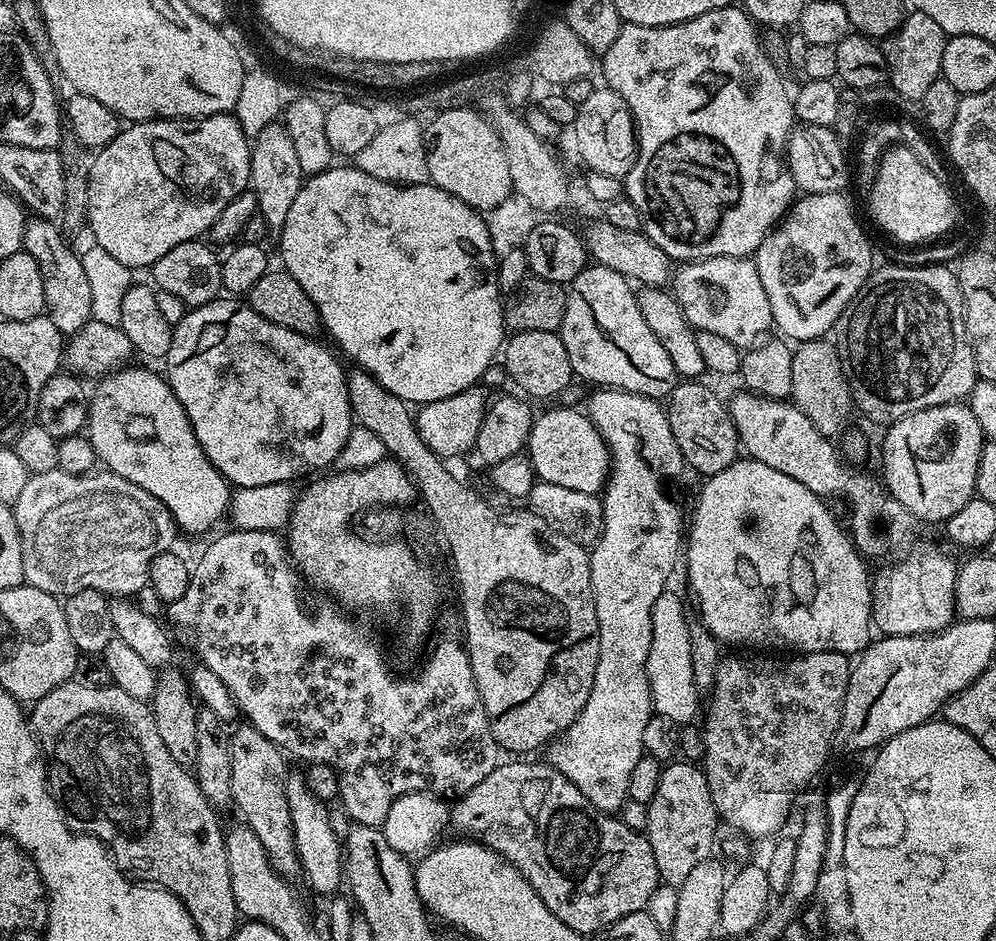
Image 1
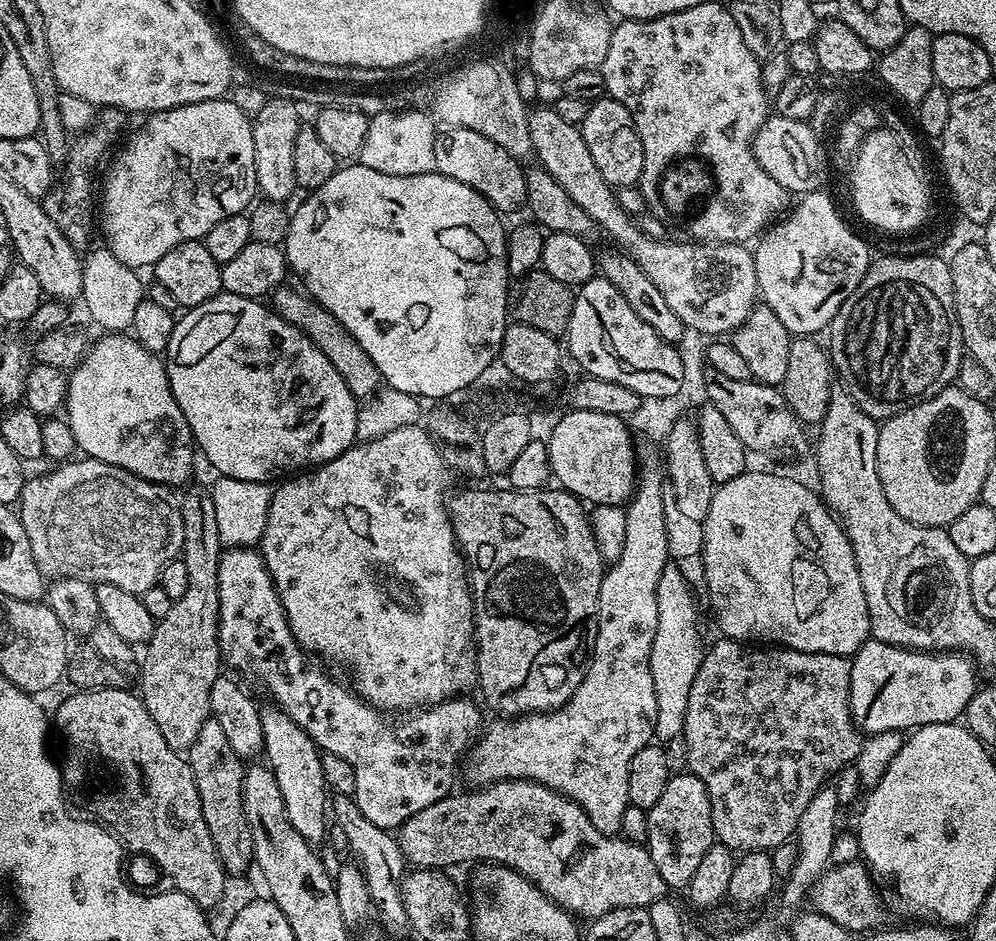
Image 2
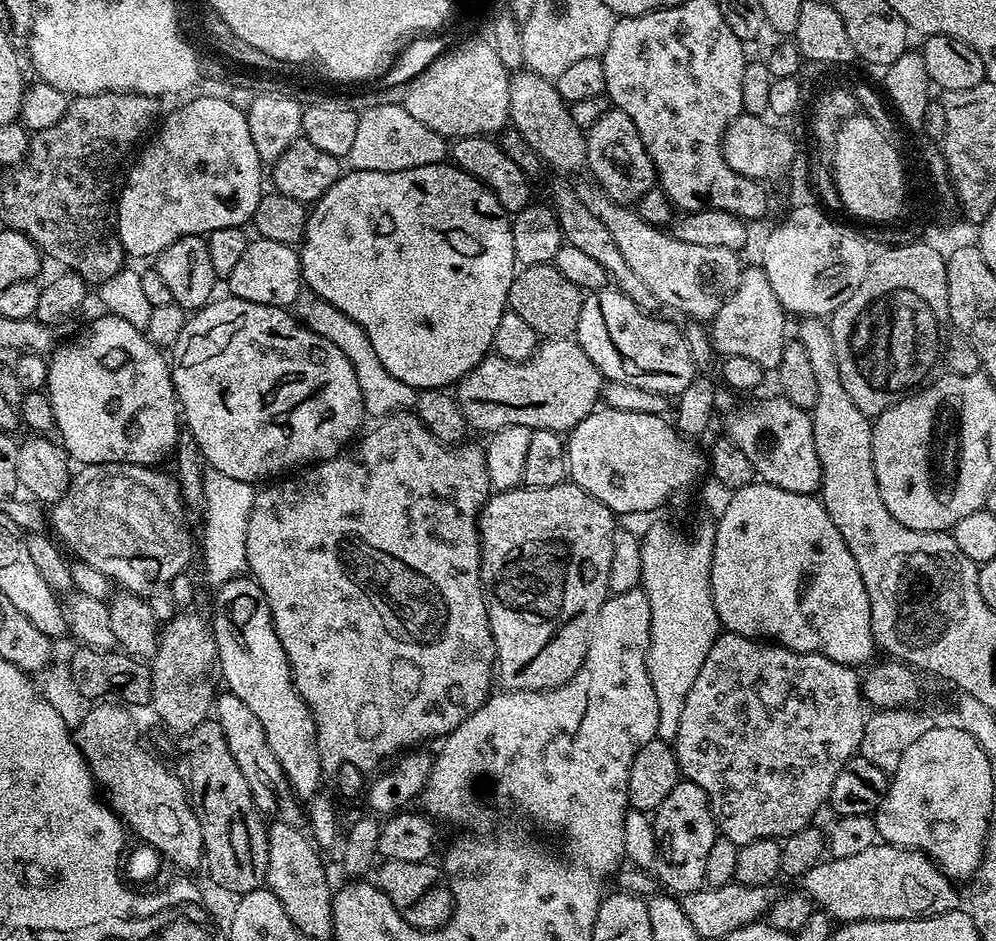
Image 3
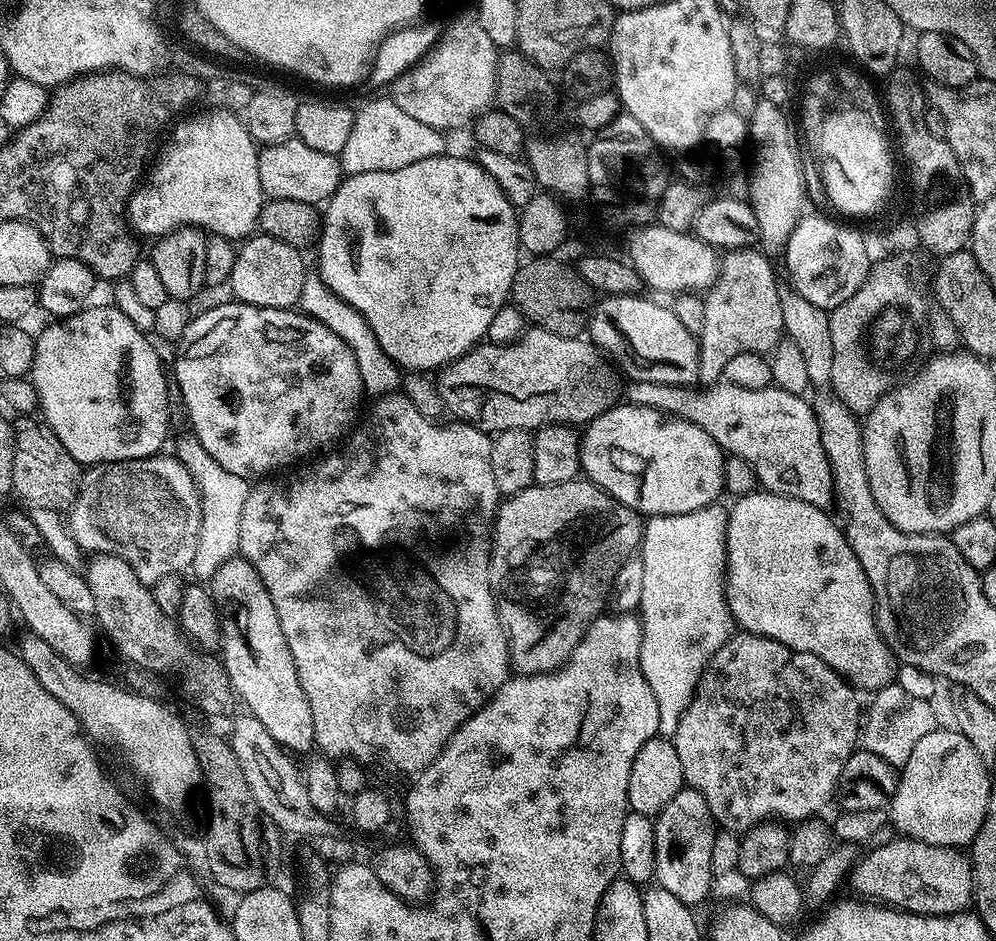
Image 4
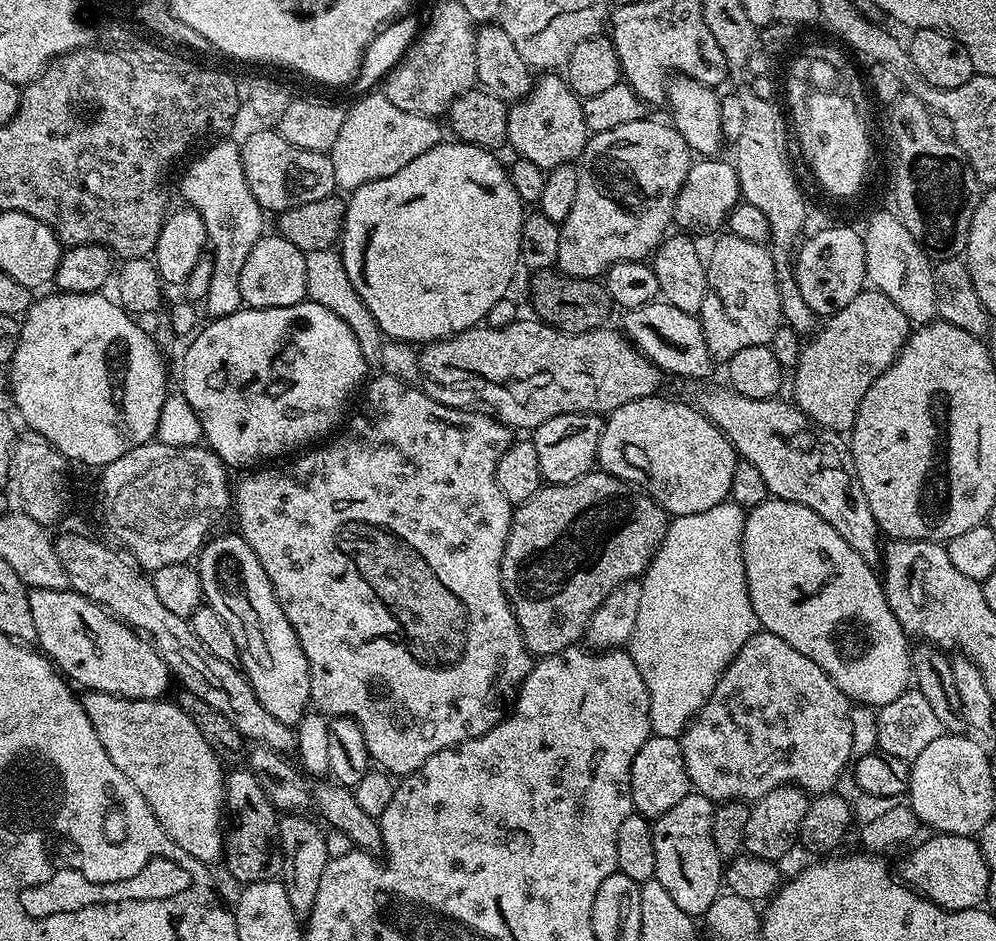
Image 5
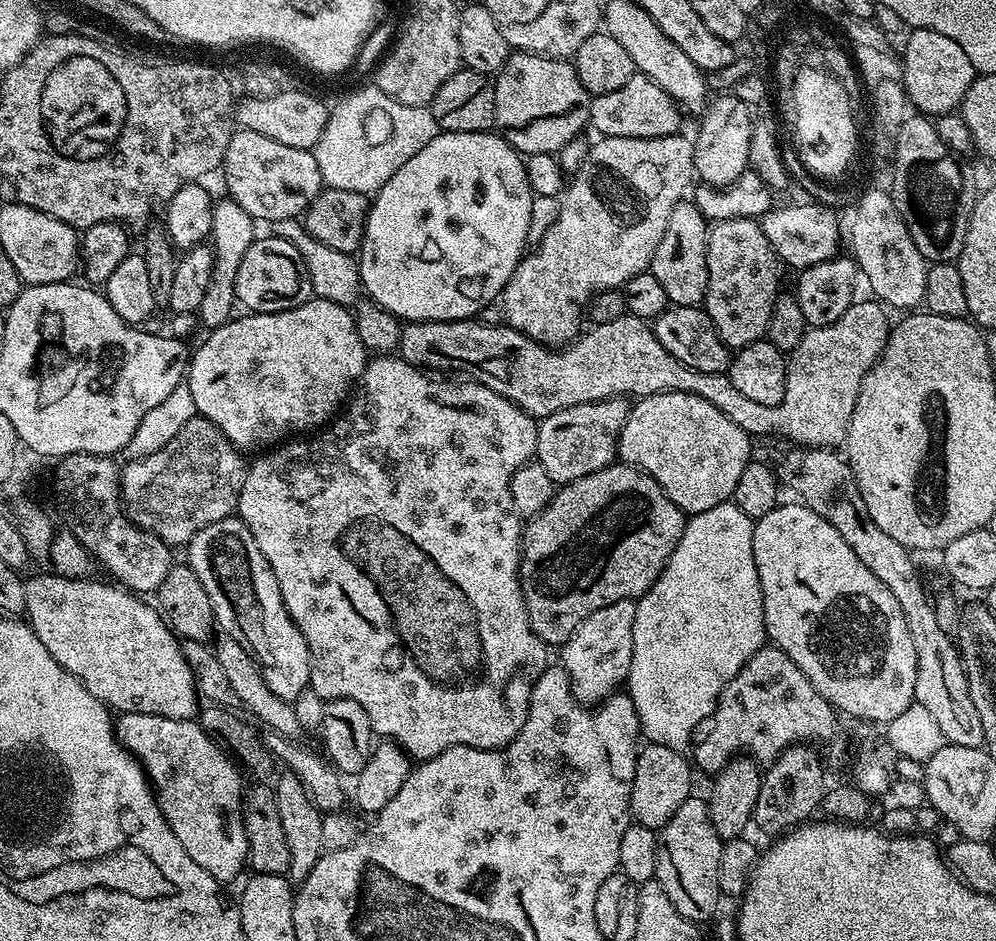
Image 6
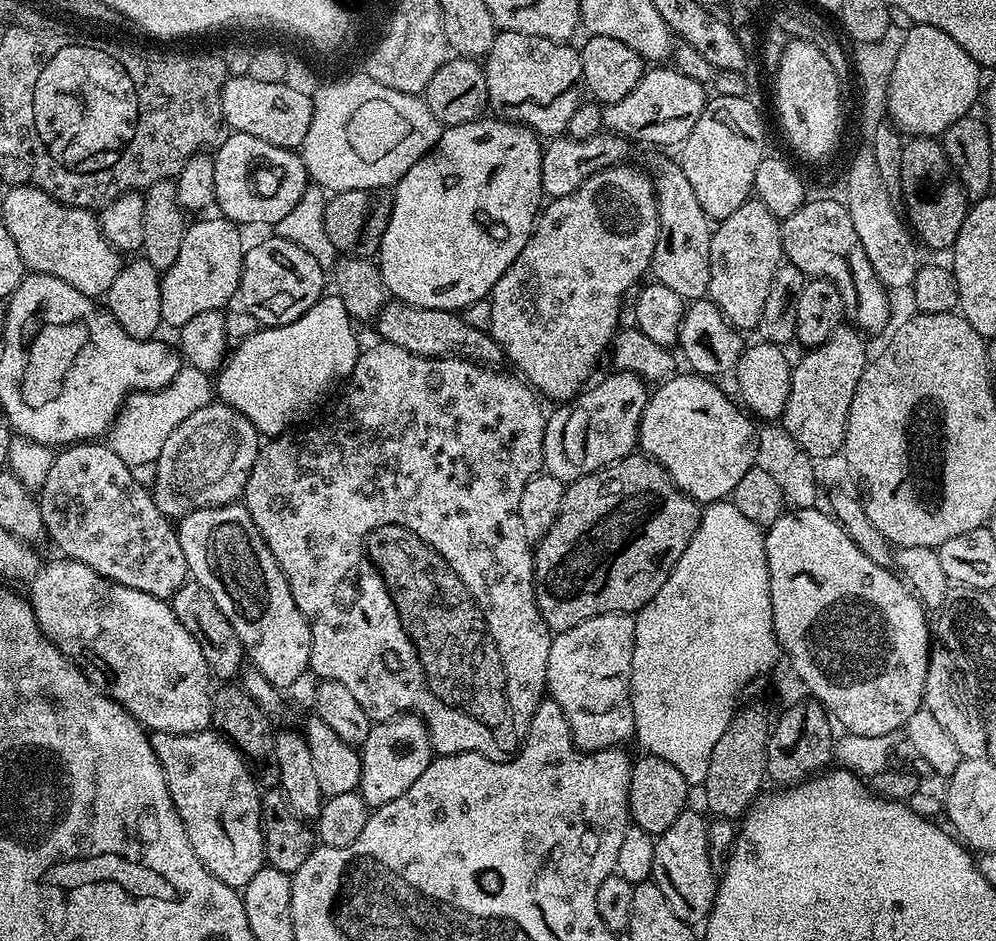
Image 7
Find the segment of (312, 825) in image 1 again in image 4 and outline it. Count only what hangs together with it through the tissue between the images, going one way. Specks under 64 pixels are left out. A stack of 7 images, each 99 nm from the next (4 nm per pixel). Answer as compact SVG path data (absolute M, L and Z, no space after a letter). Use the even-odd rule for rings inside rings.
M233 558L218 566L212 575L210 591L216 599L216 607L222 617L222 659L224 669L239 703L266 726L267 733L280 747L289 753L313 751L314 714L310 714L310 702L298 682L298 670L286 646L282 634L282 622L278 622L278 610L258 578L258 570L243 558Z

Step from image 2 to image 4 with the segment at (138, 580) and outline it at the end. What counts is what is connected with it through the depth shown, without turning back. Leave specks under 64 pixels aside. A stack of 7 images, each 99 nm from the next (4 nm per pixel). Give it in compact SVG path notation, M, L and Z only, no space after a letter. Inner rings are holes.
M157 454L145 460L123 460L117 464L94 464L81 475L76 500L66 516L73 538L88 554L105 552L120 556L146 585L160 578L191 569L194 550L198 550L198 530L205 513L194 478L175 455Z

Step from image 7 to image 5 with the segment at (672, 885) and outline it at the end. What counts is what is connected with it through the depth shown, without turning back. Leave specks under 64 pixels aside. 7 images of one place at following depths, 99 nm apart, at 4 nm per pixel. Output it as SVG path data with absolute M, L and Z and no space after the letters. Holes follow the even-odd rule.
M692 790L686 798L682 798L682 802L678 802L678 806L666 810L666 814L652 824L656 859L654 878L666 886L666 891L674 902L678 902L678 907L693 918L703 917L722 892L722 858L714 846L713 811L713 801Z

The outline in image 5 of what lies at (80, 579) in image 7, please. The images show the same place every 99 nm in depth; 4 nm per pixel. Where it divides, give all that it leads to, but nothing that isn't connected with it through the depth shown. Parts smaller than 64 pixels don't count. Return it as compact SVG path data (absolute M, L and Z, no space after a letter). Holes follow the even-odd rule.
M34 588L29 591L28 597L30 614L34 614L35 643L39 651L47 656L73 685L81 684L81 689L90 692L114 694L118 698L131 700L158 700L167 693L164 691L168 688L168 680L170 681L170 669L152 645L151 639L117 620L107 608L71 590Z

